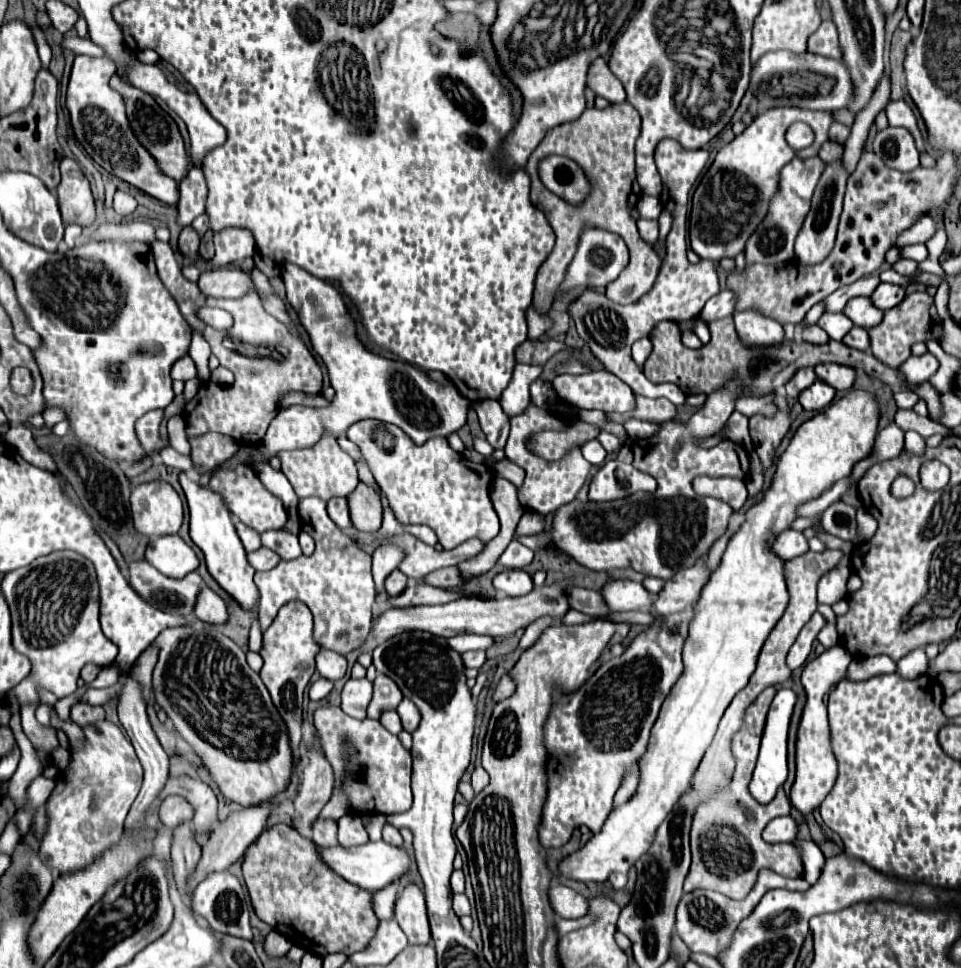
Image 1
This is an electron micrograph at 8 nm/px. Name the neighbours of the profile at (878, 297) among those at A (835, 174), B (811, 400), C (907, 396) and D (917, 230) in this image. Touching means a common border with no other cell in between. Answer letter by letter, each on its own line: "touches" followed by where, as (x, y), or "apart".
A: apart
B: apart
C: apart
D: apart

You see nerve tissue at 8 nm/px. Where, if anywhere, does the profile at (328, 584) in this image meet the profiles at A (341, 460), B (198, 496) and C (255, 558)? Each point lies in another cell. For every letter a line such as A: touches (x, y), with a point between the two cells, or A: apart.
A: touches (315, 497)
B: touches (258, 595)
C: touches (268, 569)

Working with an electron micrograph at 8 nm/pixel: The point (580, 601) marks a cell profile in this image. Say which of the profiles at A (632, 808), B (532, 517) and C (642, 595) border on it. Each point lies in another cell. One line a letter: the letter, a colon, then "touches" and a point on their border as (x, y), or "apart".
A: apart
B: apart
C: touches (606, 603)

